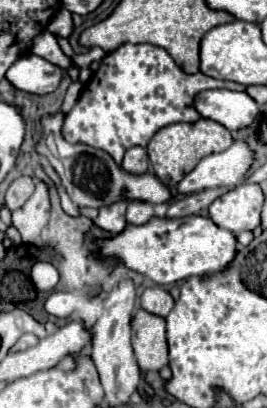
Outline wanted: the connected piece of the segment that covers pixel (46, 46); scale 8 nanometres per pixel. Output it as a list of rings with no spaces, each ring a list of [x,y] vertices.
[[[49,30],[41,32],[41,36],[37,36],[37,40],[33,40],[31,54],[37,54],[37,56],[41,56],[41,58],[45,58],[45,60],[49,60],[49,62],[57,64],[57,66],[61,66],[61,68],[67,68],[69,65],[73,65],[70,58],[67,58],[67,56],[61,52],[61,48],[59,48],[55,36],[53,36]]]

